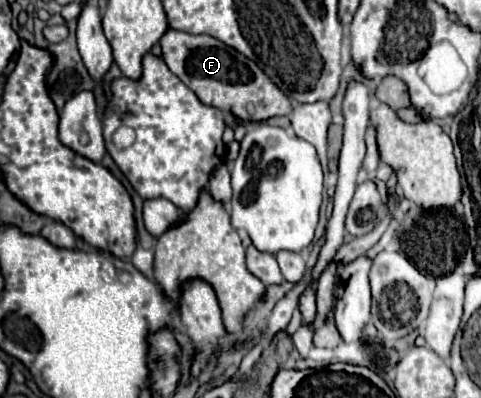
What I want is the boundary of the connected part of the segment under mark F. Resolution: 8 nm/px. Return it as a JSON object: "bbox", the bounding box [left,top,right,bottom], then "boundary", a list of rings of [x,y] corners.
{"bbox":[162,30,290,122],"boundary":[[[168,30],[162,40],[162,56],[172,74],[176,74],[204,104],[216,106],[220,110],[230,110],[240,120],[262,122],[272,116],[288,116],[290,102],[288,98],[270,82],[270,78],[240,52],[232,50],[224,42],[200,34],[188,34],[178,30]]]}

